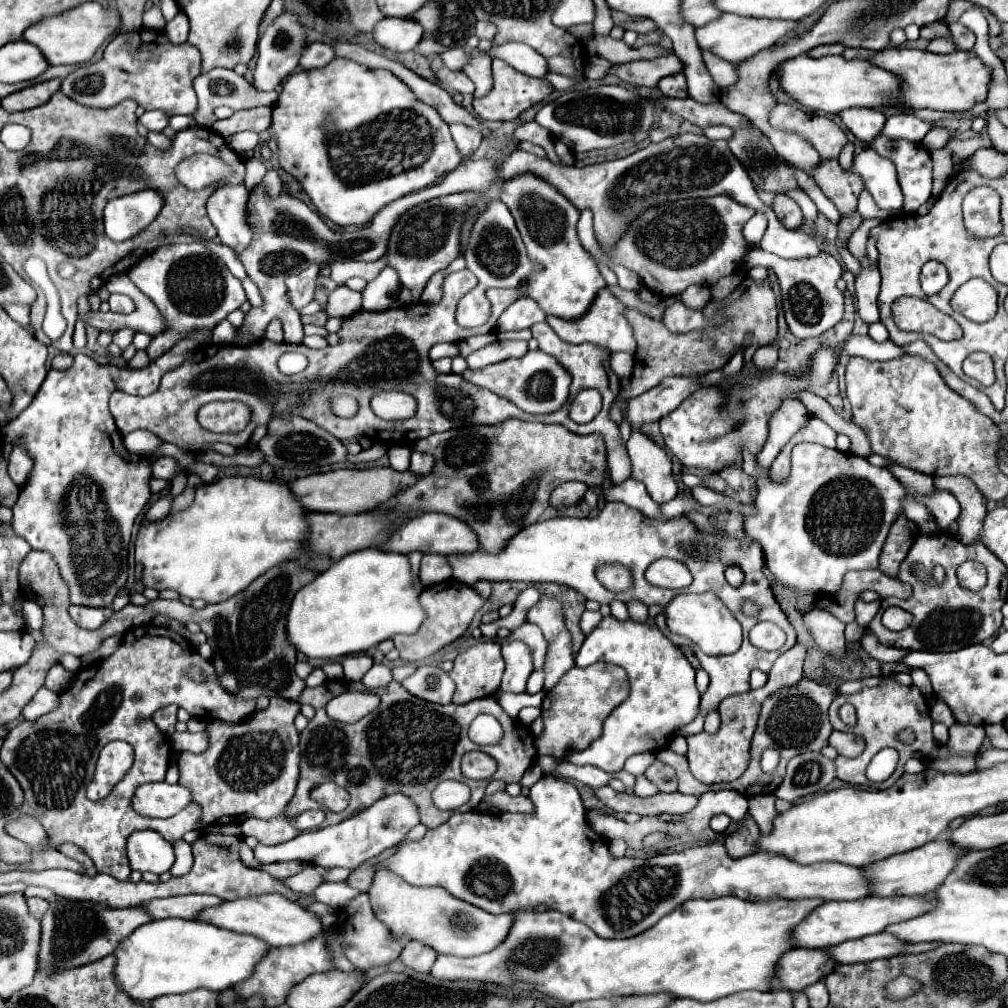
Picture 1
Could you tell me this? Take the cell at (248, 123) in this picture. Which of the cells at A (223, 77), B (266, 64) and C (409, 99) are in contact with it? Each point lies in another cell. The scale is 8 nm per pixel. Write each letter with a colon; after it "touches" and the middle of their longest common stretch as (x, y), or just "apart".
A: touches (252, 107)
B: apart
C: touches (271, 115)

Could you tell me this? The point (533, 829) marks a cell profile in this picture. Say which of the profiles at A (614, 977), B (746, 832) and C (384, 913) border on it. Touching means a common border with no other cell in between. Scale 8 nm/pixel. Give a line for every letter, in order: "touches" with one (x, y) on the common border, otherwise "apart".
A: touches (675, 909)
B: touches (727, 850)
C: touches (447, 891)

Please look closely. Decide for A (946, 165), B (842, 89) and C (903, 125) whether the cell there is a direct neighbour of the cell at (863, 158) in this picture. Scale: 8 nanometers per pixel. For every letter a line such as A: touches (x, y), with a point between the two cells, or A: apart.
A: apart
B: apart
C: apart

